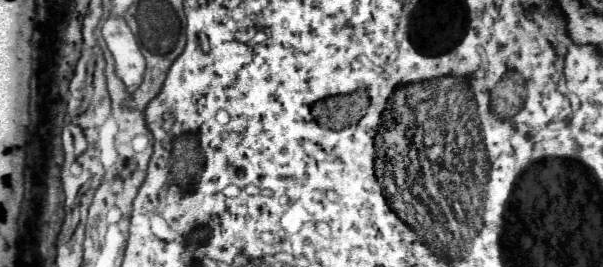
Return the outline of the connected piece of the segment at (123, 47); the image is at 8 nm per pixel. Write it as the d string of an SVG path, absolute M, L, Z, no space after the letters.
M110 16L102 24L102 36L114 56L116 76L124 82L130 94L139 87L146 70L146 61L140 44L122 16Z

